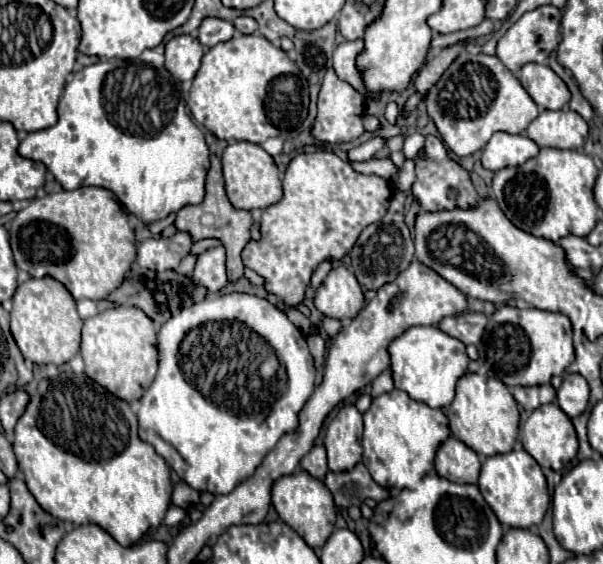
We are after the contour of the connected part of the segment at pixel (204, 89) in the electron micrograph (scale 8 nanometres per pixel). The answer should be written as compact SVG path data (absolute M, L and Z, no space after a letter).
M235 35L233 39L211 47L203 55L187 97L187 107L193 119L219 139L261 145L267 139L281 135L281 131L265 117L263 102L267 97L267 87L275 77L289 73L299 73L299 69L287 59L285 51L273 47L261 35Z

